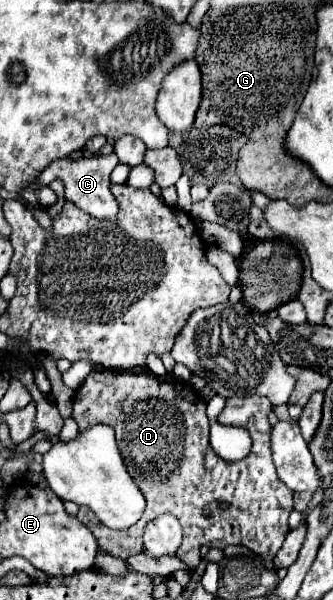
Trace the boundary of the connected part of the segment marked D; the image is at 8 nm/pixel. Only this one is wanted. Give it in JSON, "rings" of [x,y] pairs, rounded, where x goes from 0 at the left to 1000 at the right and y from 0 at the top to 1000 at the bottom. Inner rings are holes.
{"rings":[[[279,615],[261,625],[261,632],[249,635],[249,642],[225,652],[219,695],[237,708],[237,715],[255,715],[255,712],[273,712],[291,705],[309,705],[309,708],[327,708],[345,715],[351,742],[357,742],[363,762],[381,775],[381,785],[393,788],[405,805],[417,805],[417,815],[429,818],[429,825],[441,832],[441,848],[435,848],[429,862],[405,875],[393,875],[387,882],[369,882],[369,885],[321,882],[297,872],[297,865],[285,865],[285,855],[273,848],[261,848],[261,845],[237,848],[231,865],[249,875],[261,875],[267,885],[285,892],[285,898],[297,905],[297,918],[357,928],[357,932],[381,932],[393,925],[423,922],[423,908],[429,908],[423,895],[429,895],[435,875],[447,868],[459,868],[465,862],[477,862],[483,855],[514,855],[538,865],[538,872],[550,878],[550,908],[532,918],[532,928],[574,945],[592,945],[604,935],[604,925],[598,925],[604,908],[652,912],[652,915],[676,915],[682,908],[736,908],[742,915],[766,918],[772,925],[784,925],[802,935],[814,935],[826,928],[826,922],[838,918],[838,912],[856,902],[856,892],[868,888],[862,862],[880,848],[880,818],[862,815],[838,802],[820,765],[814,765],[808,685],[820,678],[784,658],[682,665],[676,682],[658,688],[658,705],[742,715],[754,725],[754,735],[760,735],[754,755],[742,758],[742,765],[724,765],[718,772],[682,772],[682,768],[658,765],[646,758],[646,752],[634,748],[628,695],[622,695],[616,682],[622,682],[622,672],[610,665],[598,665],[598,655],[568,638],[495,635],[495,632],[477,632],[435,618],[399,622],[399,618]],[[664,832],[688,838],[688,848],[676,848],[676,852],[658,848]]]}

